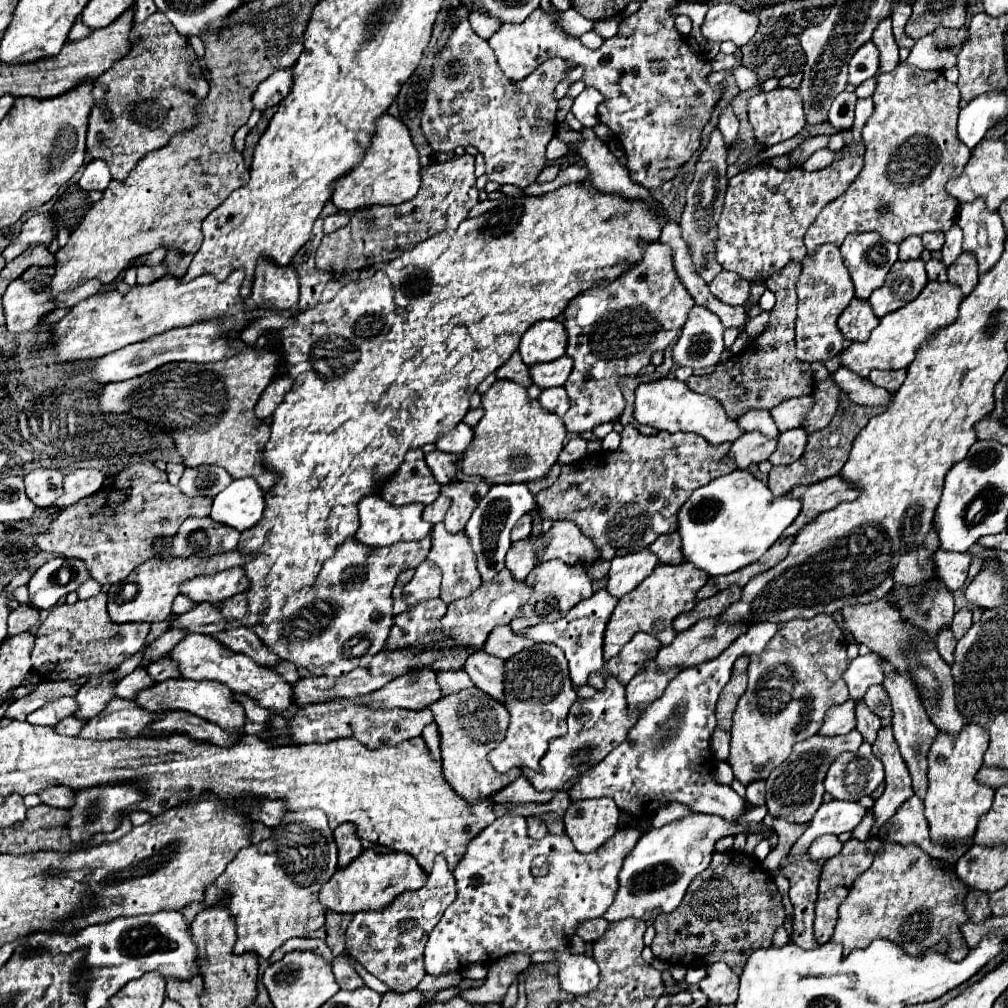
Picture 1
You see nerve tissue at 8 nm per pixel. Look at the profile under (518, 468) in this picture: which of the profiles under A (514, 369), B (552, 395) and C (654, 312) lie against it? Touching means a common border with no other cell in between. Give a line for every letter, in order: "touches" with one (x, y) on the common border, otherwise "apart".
A: touches (513, 381)
B: touches (545, 409)
C: touches (563, 424)

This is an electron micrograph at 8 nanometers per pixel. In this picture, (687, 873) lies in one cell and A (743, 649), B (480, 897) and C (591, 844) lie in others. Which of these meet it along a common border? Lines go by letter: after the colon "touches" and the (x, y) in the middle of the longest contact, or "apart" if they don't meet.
A: touches (720, 815)
B: touches (618, 873)
C: apart

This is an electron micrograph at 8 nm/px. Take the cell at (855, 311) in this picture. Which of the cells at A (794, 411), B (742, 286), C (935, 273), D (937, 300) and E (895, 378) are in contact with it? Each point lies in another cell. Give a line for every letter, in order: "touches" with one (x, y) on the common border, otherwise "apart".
A: apart
B: apart
C: apart
D: touches (869, 334)
E: apart

